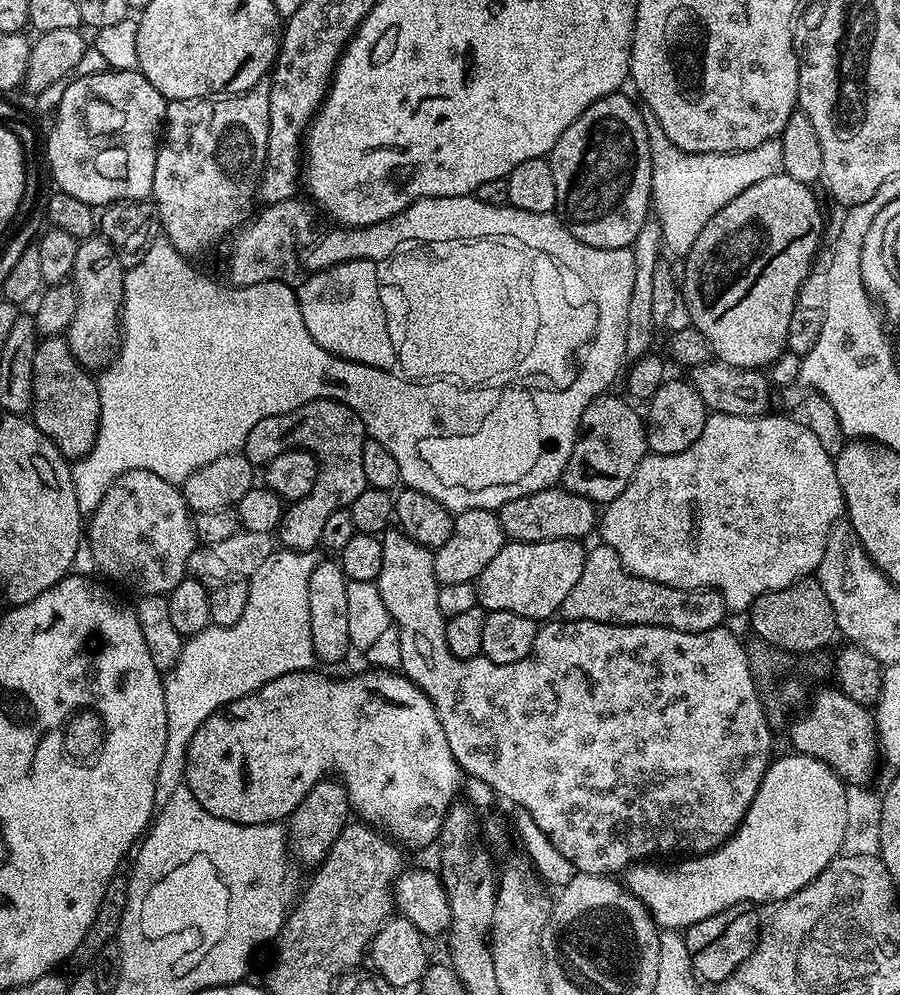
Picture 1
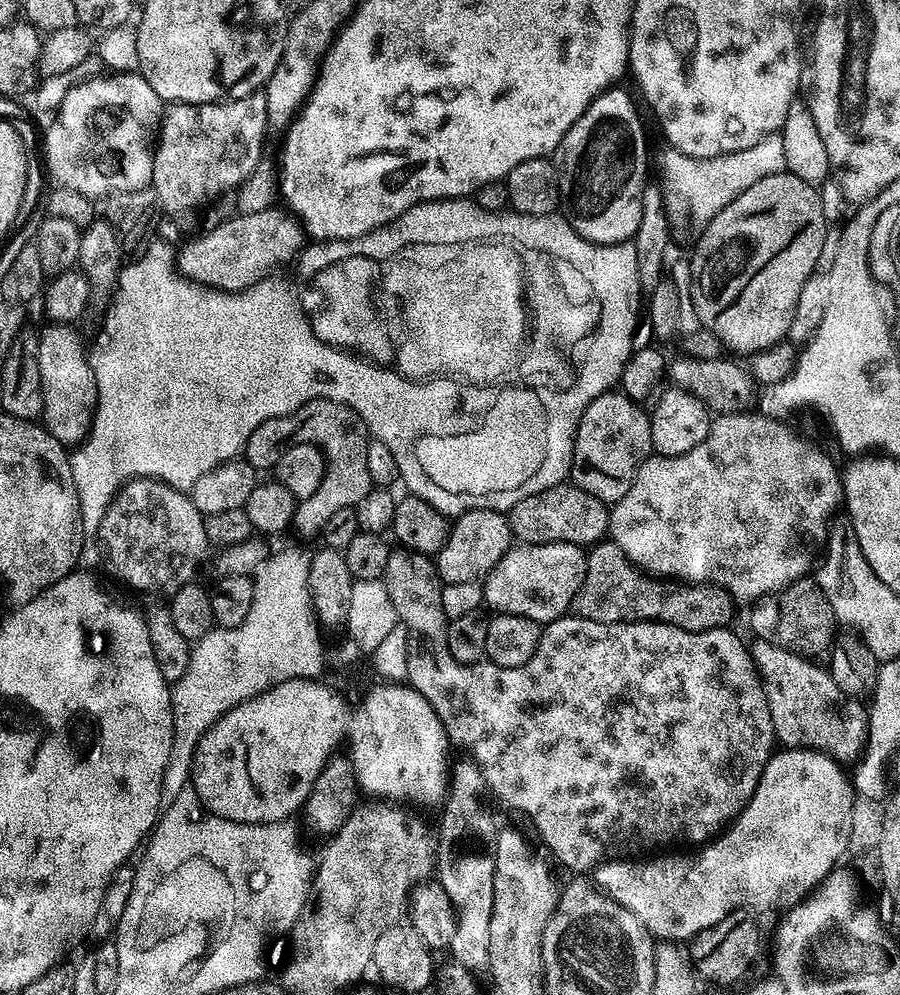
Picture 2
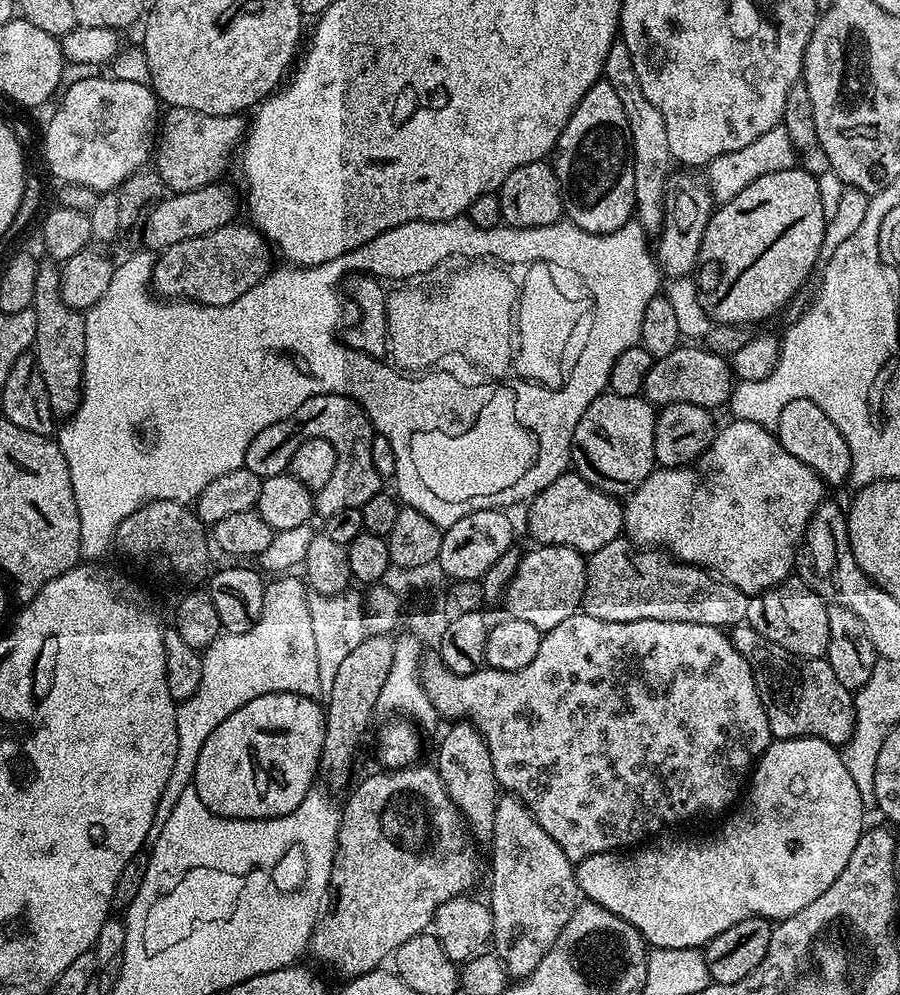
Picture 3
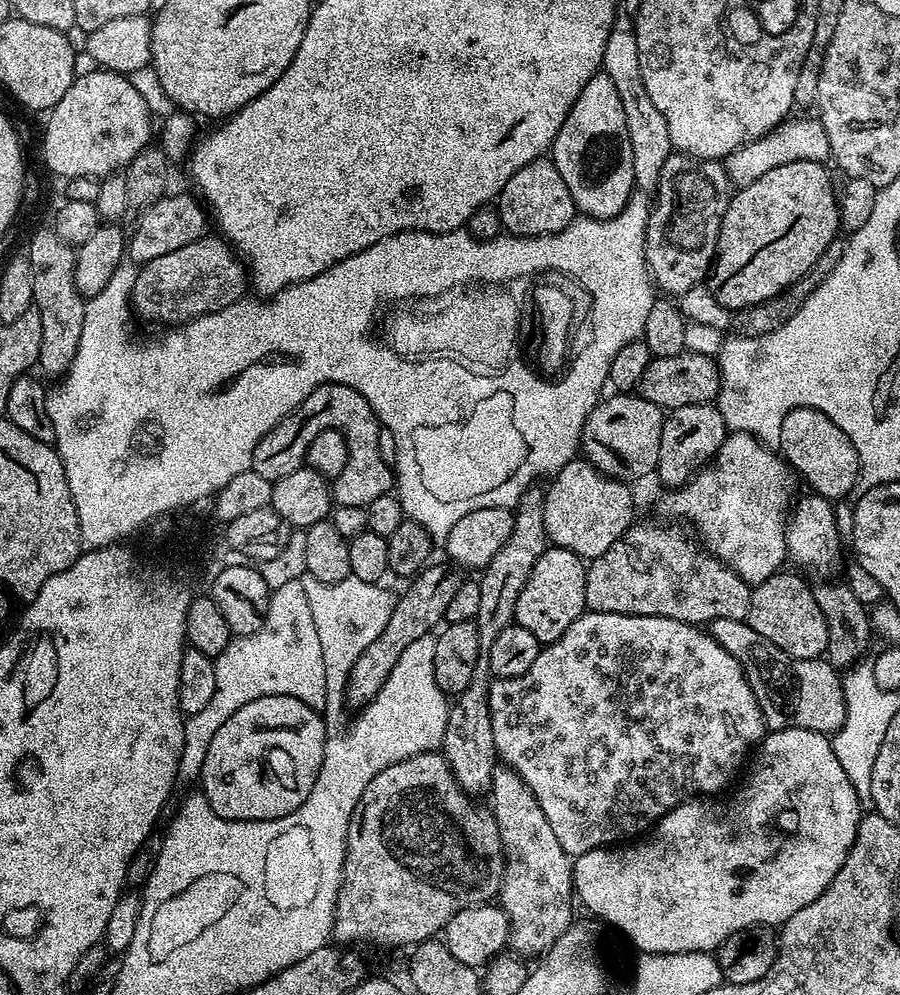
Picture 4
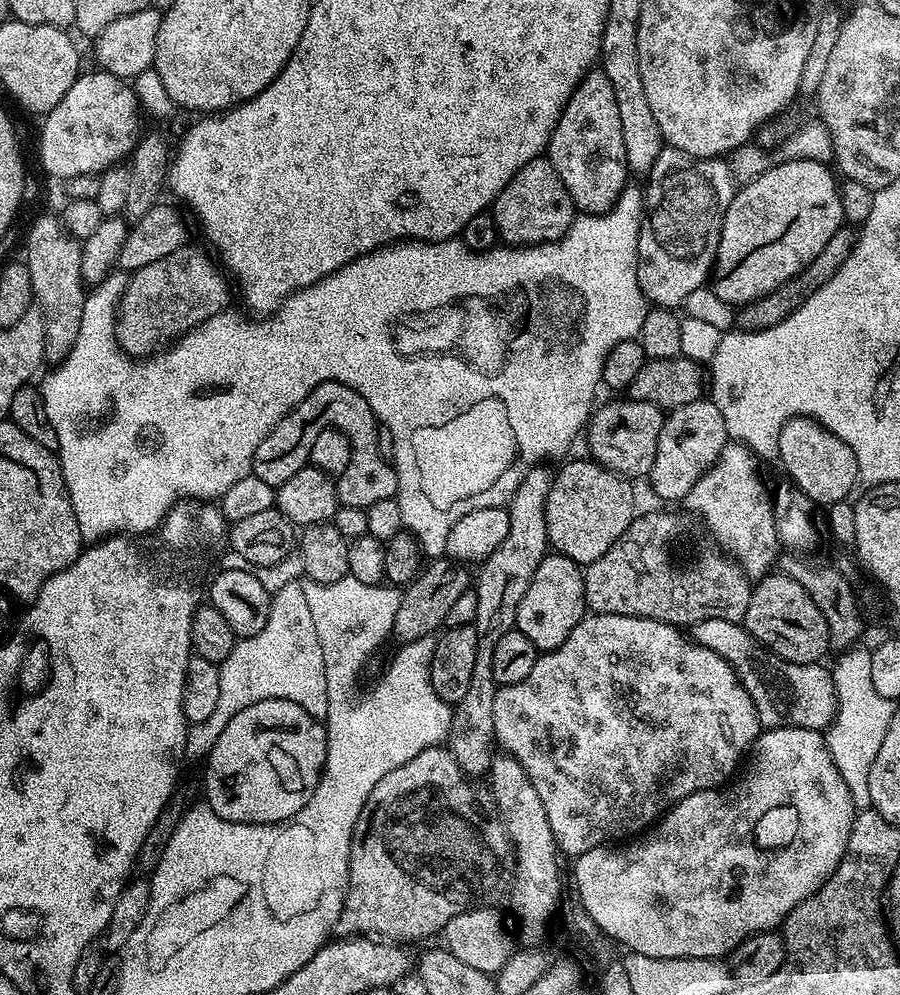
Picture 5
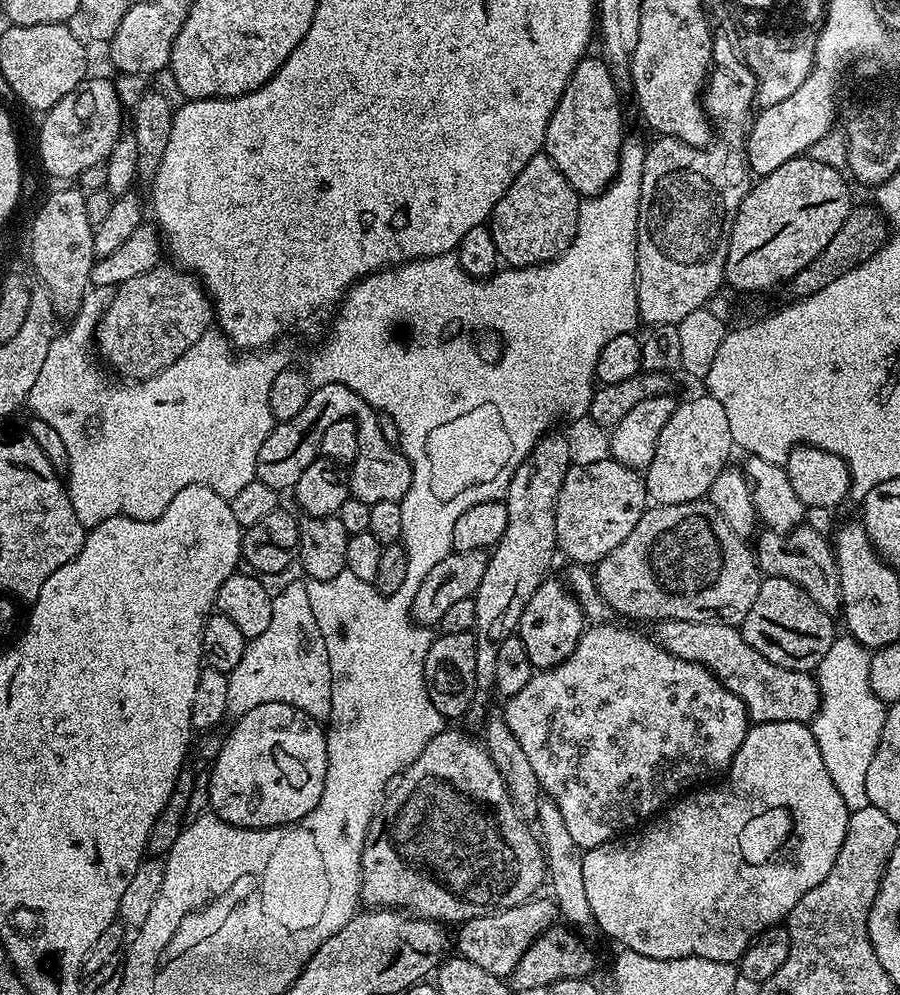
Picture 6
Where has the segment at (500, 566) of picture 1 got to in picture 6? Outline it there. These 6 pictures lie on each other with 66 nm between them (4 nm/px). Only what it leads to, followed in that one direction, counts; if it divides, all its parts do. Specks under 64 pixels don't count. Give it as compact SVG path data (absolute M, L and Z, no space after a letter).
M545 578L538 590L534 590L530 602L526 602L526 610L522 610L518 629L520 641L526 646L526 654L530 654L530 662L536 670L556 668L566 662L570 654L574 654L586 627L584 611L580 609L572 589L563 579L552 579Z

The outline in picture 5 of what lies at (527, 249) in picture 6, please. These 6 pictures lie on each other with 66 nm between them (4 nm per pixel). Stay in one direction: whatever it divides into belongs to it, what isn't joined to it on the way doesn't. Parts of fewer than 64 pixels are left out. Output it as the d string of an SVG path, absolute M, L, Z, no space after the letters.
M546 158L526 162L514 178L498 194L490 209L496 224L496 235L508 246L535 246L561 240L578 215L575 202L570 198L558 170Z

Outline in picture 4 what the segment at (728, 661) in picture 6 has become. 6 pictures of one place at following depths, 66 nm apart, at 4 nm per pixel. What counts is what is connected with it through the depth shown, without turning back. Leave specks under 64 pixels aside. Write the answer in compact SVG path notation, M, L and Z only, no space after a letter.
M718 618L710 625L710 634L744 667L744 676L758 698L764 723L771 731L783 728L801 728L825 734L835 734L844 725L846 698L841 673L827 659L796 660L778 650L758 630L744 620Z

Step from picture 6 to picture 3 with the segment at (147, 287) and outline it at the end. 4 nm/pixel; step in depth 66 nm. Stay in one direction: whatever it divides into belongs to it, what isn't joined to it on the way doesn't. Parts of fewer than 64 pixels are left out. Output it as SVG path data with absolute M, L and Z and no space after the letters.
M229 222L223 228L206 232L198 238L179 240L174 246L163 249L152 265L155 291L164 298L187 298L195 300L197 304L219 308L242 298L246 290L268 275L274 257L273 249L264 235L244 224Z

